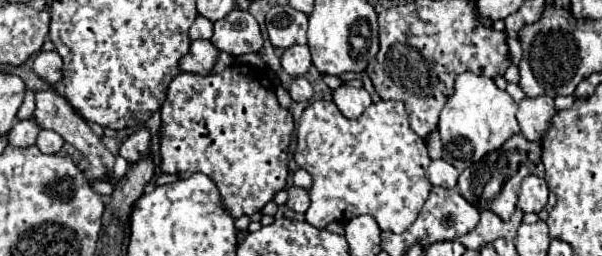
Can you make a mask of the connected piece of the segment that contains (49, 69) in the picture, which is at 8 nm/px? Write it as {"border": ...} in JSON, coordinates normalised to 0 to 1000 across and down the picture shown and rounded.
{"border":[[[68,199],[55,238],[55,277],[78,324],[95,324],[101,309],[101,223],[95,199]]]}

